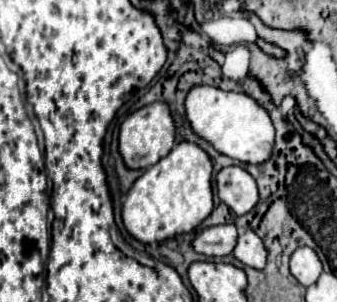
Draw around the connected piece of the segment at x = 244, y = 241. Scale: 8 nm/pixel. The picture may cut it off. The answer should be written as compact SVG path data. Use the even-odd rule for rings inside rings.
M246 230L246 232L238 234L238 242L236 242L232 254L244 266L258 268L258 270L262 270L266 266L266 254L268 252L266 252L264 242L258 238L258 234L254 230Z

